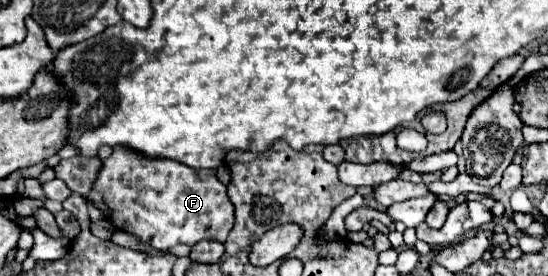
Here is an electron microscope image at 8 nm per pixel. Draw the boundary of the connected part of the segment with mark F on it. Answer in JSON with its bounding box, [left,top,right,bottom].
[88,146,234,250]

